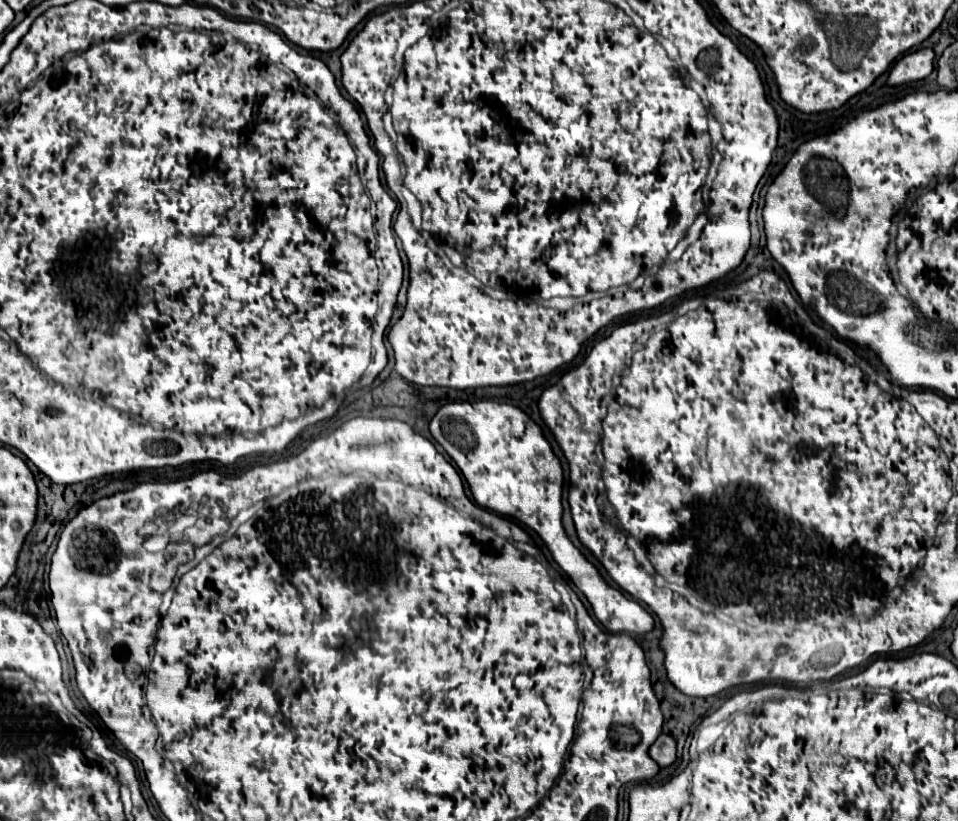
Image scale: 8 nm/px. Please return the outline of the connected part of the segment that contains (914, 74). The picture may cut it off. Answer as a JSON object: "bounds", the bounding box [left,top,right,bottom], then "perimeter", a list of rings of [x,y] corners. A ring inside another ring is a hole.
{"bounds":[888,50,934,86],"perimeter":[[[916,50],[912,54],[902,56],[890,70],[888,76],[888,86],[902,86],[902,84],[910,84],[916,80],[924,80],[926,76],[930,76],[932,72],[932,60],[934,60],[934,52],[928,50]]]}

